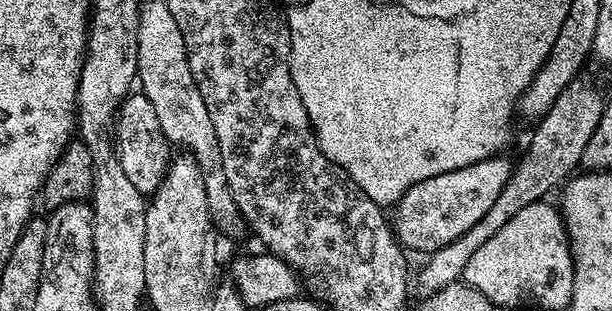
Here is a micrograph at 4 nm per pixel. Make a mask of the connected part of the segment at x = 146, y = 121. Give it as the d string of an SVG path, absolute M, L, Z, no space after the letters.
M132 94L119 105L119 114L115 118L115 149L119 155L121 167L125 170L125 178L137 186L144 194L153 194L161 186L167 173L167 165L173 159L172 145L167 143L161 130L161 122L157 122L157 114L153 111L153 102L142 94Z

